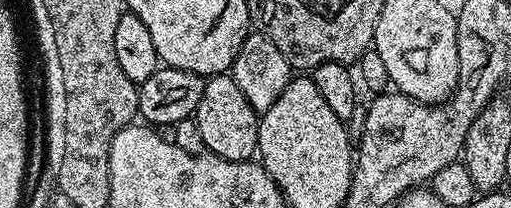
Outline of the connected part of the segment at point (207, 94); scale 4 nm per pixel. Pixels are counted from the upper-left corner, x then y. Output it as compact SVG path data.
M232 74L214 75L205 79L203 97L195 112L199 133L208 154L218 155L227 161L249 161L257 155L257 125L259 113L243 97L243 89L235 85Z

